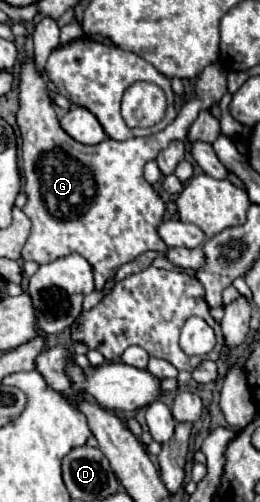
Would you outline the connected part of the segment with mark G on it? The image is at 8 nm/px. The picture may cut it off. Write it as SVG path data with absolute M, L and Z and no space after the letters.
M31 59L23 61L19 89L21 107L17 123L21 131L27 195L23 213L33 223L21 259L43 265L69 253L79 253L95 269L95 289L103 291L115 267L133 261L145 251L167 251L167 245L157 233L163 221L165 201L145 181L143 165L155 159L173 139L187 139L187 131L199 111L219 103L227 93L227 75L217 65L205 67L195 83L197 99L187 101L179 117L161 133L127 141L105 139L99 145L77 143L61 129L53 103L47 97L47 81L37 75Z

